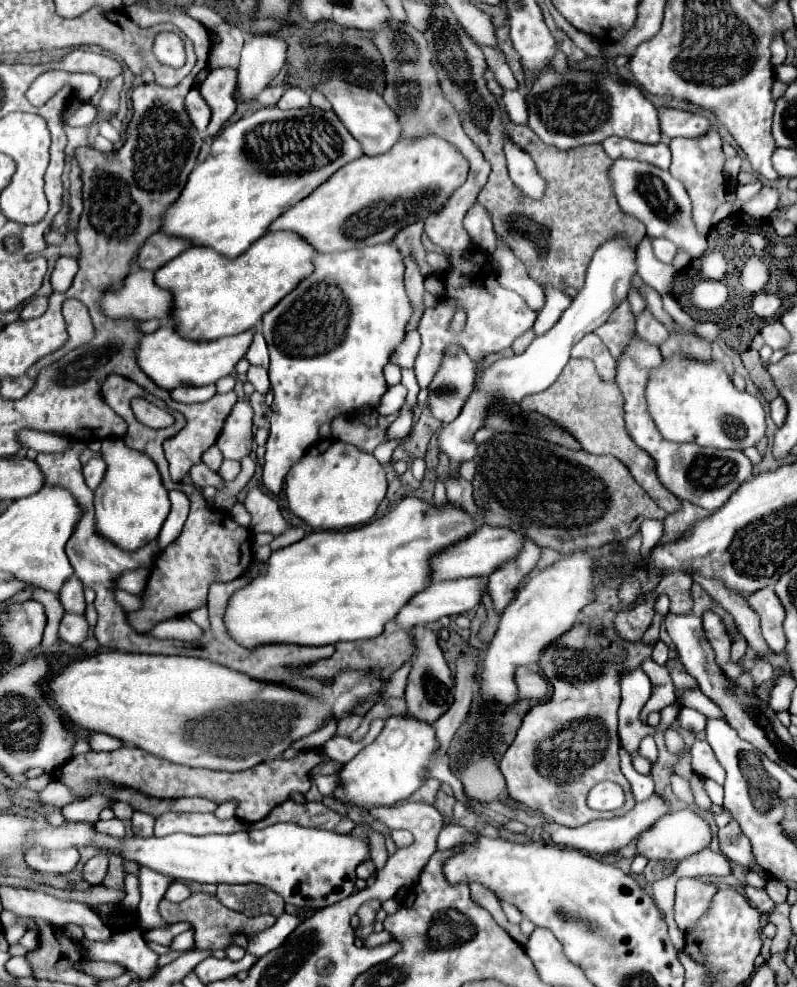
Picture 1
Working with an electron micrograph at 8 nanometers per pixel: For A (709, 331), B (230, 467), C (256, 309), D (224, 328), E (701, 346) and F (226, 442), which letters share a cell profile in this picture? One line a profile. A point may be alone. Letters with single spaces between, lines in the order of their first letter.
A
B
C D
E
F

